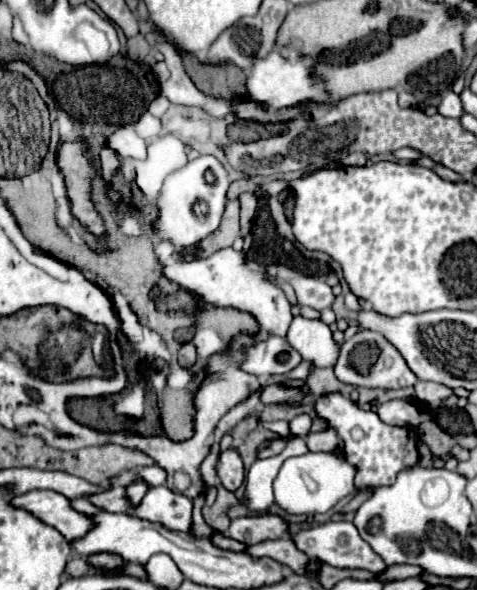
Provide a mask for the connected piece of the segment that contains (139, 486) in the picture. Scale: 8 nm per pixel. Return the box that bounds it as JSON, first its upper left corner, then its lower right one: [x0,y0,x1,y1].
[127,482,147,504]

